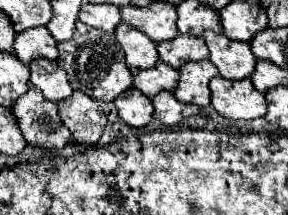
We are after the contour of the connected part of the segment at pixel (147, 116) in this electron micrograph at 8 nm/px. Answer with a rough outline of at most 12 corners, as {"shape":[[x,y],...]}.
{"shape":[[131,87],[115,99],[119,115],[131,127],[145,127],[153,103]]}

